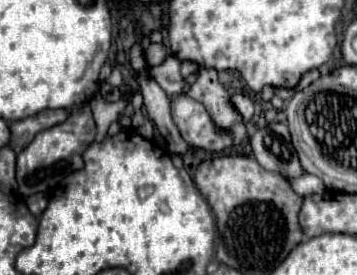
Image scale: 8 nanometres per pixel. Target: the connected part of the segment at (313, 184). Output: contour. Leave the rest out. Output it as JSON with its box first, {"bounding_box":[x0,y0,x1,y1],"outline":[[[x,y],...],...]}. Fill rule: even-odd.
{"bounding_box":[289,173,325,195],"outline":[[[303,173],[303,175],[295,177],[295,179],[289,179],[289,183],[291,183],[291,187],[293,187],[293,191],[297,195],[323,193],[323,189],[325,189],[323,181],[319,177],[315,177],[315,175],[309,175],[309,173]]]}

